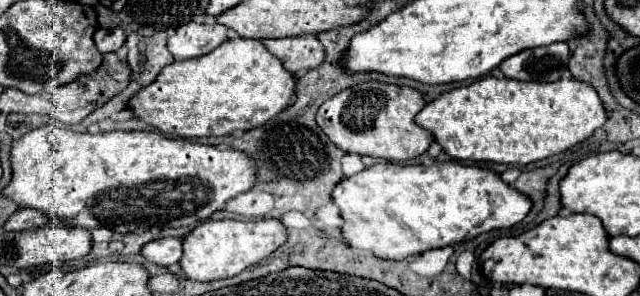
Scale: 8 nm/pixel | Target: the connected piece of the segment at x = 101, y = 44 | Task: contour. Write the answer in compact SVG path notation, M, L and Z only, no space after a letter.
M100 27L94 33L94 43L96 43L98 51L102 51L102 53L118 51L124 41L126 41L126 33L120 27L114 27L114 29L102 29Z

